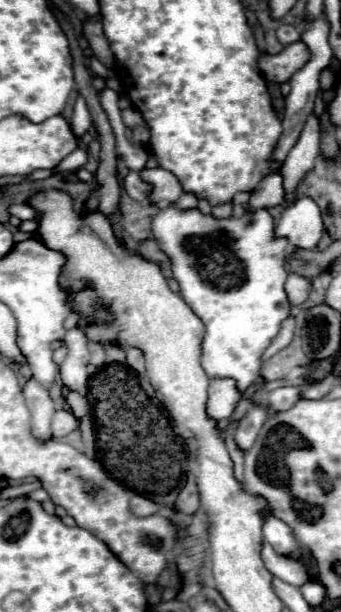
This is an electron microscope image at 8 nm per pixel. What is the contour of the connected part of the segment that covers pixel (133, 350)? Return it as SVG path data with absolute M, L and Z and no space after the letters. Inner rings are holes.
M129 347L127 349L127 363L129 367L133 367L137 373L145 373L145 359L143 359L143 351L137 347Z

